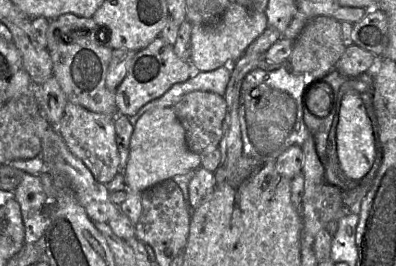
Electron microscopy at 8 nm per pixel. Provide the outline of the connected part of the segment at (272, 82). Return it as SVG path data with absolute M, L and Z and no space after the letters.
M286 64L271 71L256 68L245 76L238 109L243 155L262 161L276 161L290 146L303 145L310 135L303 120L303 98L312 86L310 82L315 79L290 71Z

